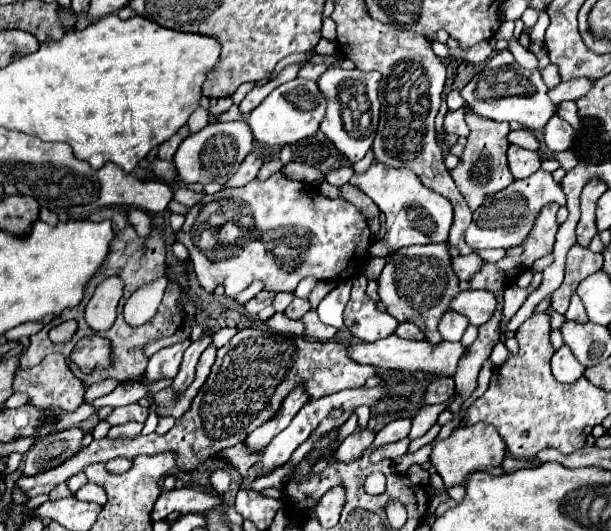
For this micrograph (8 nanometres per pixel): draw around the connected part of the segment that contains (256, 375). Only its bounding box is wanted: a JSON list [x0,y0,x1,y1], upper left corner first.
[16,328,376,498]

